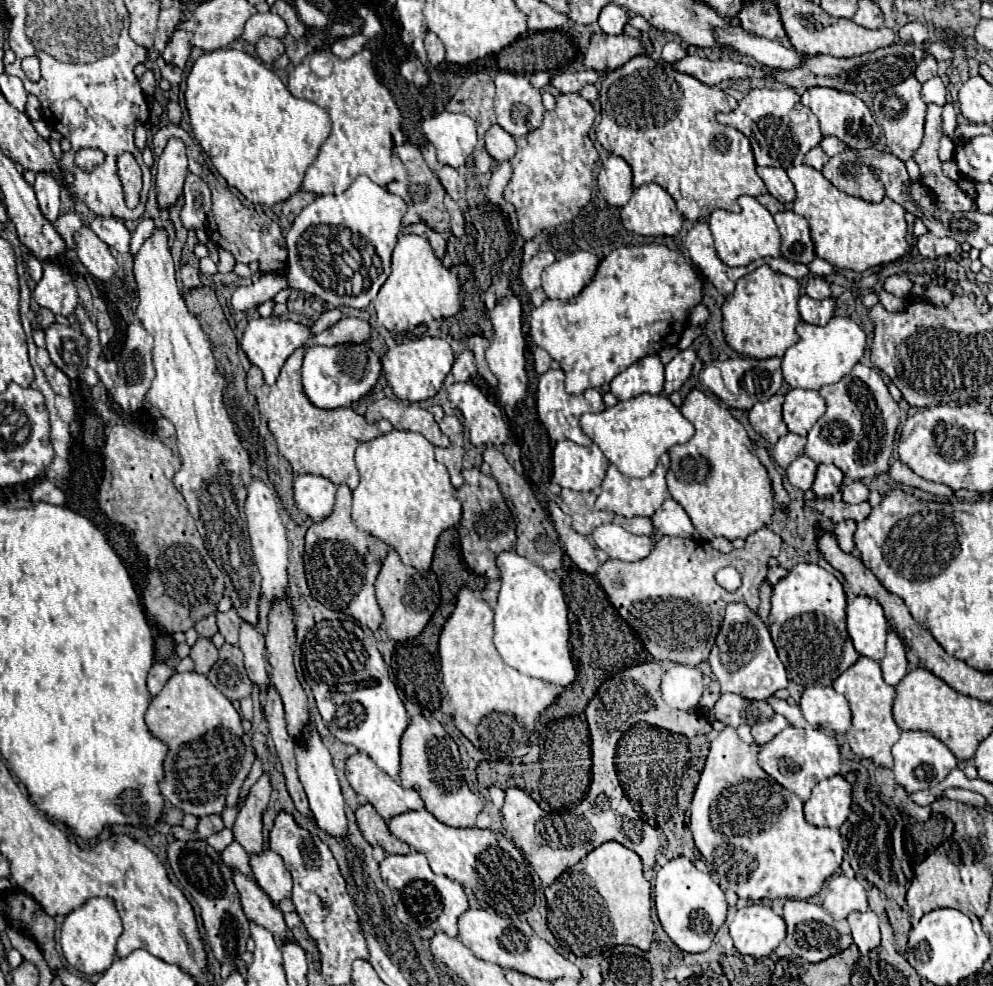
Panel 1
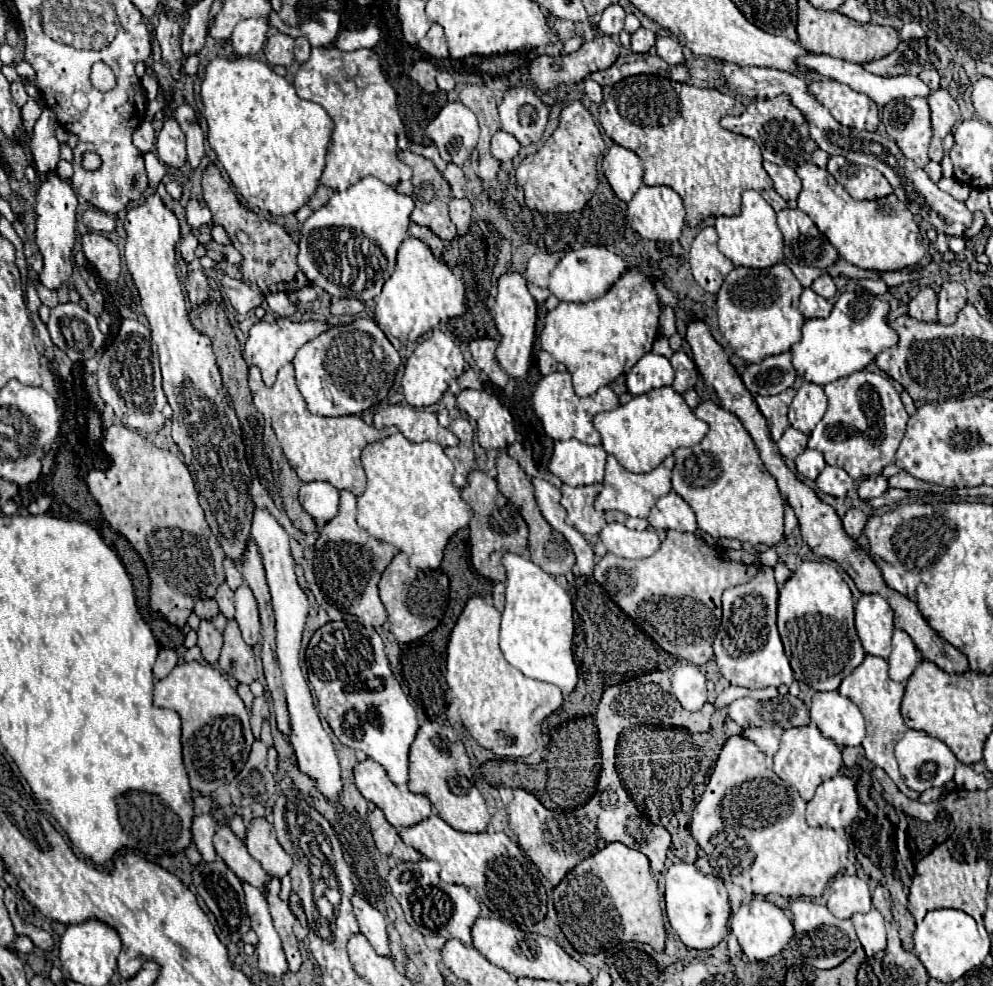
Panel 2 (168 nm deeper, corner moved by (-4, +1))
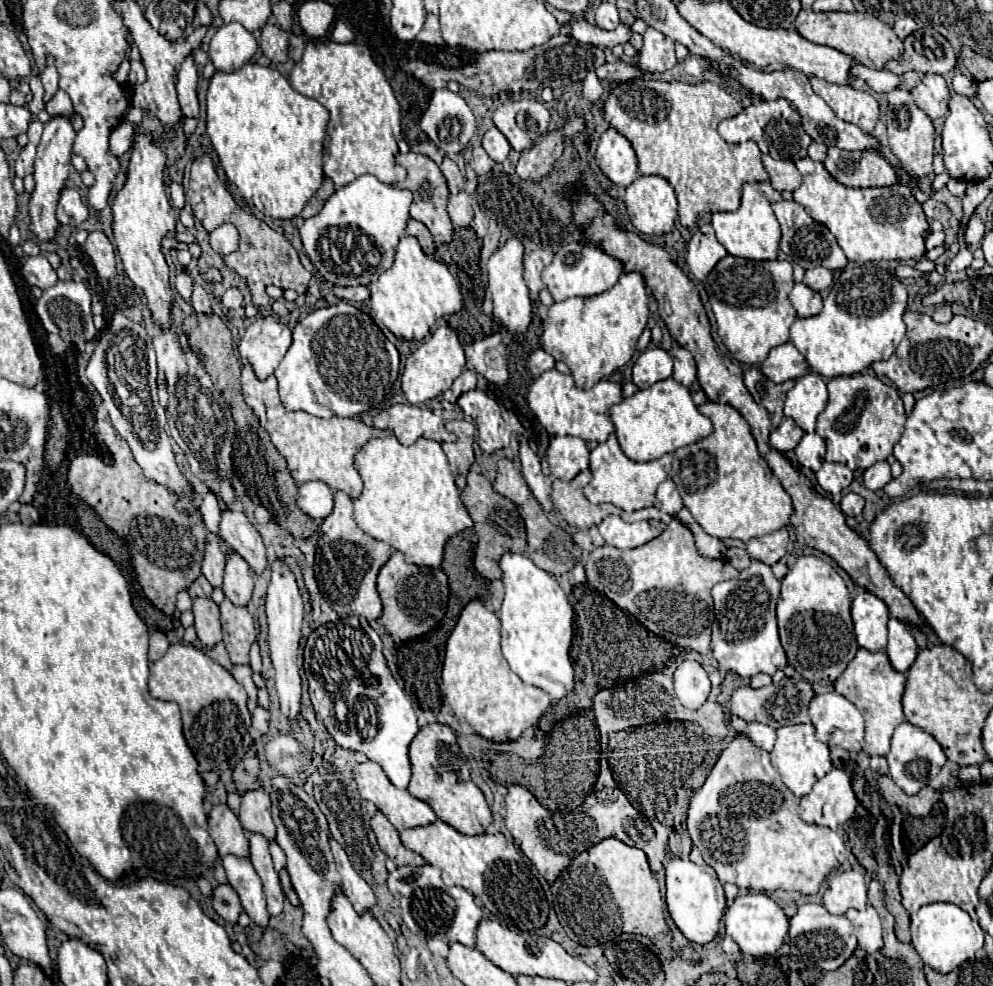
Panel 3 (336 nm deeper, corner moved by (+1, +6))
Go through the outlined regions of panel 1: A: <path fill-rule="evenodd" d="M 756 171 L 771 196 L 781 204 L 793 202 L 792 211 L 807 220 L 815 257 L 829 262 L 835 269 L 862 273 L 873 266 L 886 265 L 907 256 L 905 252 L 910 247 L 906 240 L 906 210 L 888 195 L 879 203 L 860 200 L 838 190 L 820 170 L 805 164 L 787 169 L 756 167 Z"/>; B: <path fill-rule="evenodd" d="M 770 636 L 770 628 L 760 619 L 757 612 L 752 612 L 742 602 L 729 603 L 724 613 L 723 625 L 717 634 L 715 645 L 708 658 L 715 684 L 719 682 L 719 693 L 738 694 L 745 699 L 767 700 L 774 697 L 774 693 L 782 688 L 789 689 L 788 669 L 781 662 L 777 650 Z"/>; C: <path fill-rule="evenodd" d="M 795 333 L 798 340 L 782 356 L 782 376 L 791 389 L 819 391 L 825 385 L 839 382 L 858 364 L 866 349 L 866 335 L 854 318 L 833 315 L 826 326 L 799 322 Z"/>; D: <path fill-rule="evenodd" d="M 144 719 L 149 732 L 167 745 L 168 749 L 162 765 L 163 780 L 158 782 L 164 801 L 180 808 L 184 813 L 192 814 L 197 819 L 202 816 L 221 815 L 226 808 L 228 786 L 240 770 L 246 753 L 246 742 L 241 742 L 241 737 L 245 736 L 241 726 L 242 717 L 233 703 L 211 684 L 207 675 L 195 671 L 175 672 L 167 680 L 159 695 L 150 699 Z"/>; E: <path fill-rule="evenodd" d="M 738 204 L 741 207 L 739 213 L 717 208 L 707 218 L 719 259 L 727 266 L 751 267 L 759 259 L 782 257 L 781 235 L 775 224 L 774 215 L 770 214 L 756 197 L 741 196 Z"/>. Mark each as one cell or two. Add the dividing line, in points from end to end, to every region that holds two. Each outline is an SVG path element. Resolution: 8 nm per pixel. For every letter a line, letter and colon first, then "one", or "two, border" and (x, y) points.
A: two, border (786, 169), (786, 174), (795, 190), (793, 201)
B: one
C: one
D: one
E: one

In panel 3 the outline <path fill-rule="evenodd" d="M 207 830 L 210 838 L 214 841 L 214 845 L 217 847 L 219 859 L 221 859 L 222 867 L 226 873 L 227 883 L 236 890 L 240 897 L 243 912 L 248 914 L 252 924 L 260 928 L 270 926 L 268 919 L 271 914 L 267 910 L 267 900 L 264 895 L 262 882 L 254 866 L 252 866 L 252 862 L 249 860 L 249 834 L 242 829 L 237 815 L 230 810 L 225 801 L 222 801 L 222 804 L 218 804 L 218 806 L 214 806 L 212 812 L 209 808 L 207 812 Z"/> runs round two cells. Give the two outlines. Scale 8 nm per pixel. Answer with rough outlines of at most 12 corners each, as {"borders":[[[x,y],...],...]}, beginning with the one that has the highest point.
{"borders":[[[225,801],[207,812],[219,859],[249,858],[249,834]],[[249,858],[221,861],[243,912],[270,926],[262,882]]]}

